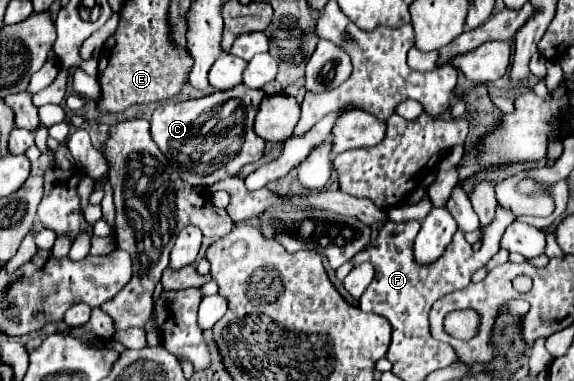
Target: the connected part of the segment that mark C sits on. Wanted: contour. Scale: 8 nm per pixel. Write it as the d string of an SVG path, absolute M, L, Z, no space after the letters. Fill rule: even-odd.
M239 84L231 90L211 92L203 98L163 104L151 118L153 142L179 174L195 176L197 186L211 186L263 156L265 140L253 132L253 120L263 96L263 92Z

